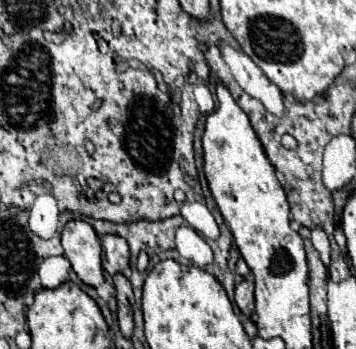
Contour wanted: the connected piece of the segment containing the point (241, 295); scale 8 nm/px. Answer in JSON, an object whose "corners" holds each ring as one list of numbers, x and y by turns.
{"corners":[[242,280,236,284,236,306,240,308,242,314,252,316,254,314,254,284,248,280]]}

